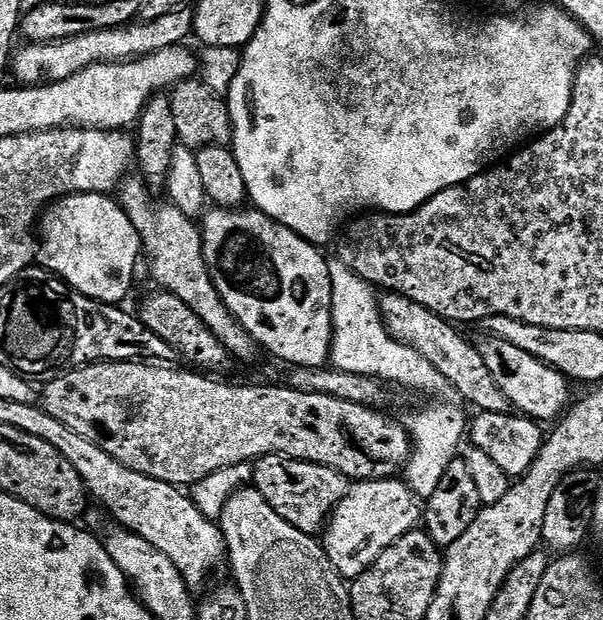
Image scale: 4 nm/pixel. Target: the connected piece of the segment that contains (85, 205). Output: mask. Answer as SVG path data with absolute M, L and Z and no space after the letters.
M73 193L54 202L40 218L40 240L36 245L36 261L61 277L71 289L102 301L118 305L134 285L134 272L140 269L142 240L138 238L132 219L113 196L104 193Z

